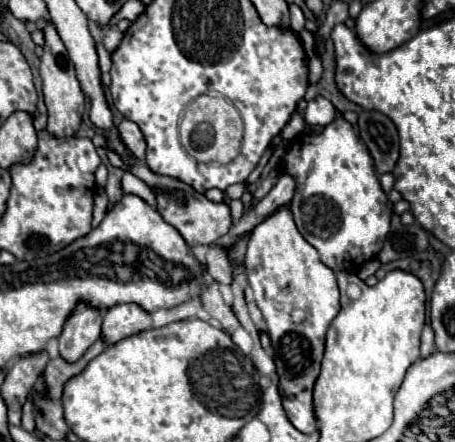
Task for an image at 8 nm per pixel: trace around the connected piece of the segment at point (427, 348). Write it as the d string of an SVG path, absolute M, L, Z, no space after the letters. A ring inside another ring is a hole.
M425 325L423 327L423 335L421 335L421 355L423 357L429 357L435 349L435 333L433 333L433 327L431 325Z

